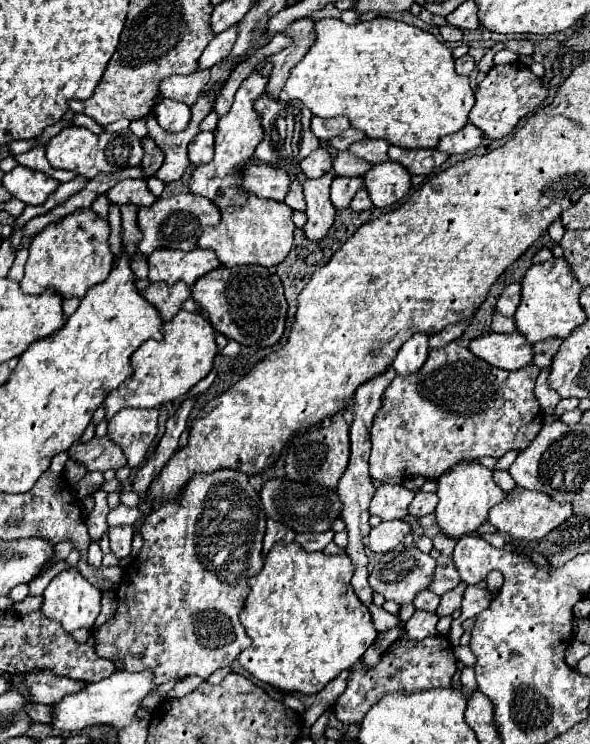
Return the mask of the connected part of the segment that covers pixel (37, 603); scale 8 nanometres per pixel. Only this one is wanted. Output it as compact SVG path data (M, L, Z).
M26 596L22 602L16 602L12 610L18 614L30 614L34 610L40 610L42 602L44 602L44 596Z

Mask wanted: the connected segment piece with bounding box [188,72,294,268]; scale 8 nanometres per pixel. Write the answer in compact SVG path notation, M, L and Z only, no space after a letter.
M252 72L234 96L234 104L226 116L222 116L214 130L214 158L208 164L196 166L188 188L192 194L200 194L212 200L220 210L220 224L214 228L204 228L198 246L210 248L216 252L222 266L246 266L246 264L260 264L260 266L276 266L280 264L294 242L294 222L292 210L284 202L264 200L252 192L244 192L240 188L240 172L254 158L254 150L260 144L264 130L260 124L260 116L254 110L254 100L264 94L268 84L266 76Z

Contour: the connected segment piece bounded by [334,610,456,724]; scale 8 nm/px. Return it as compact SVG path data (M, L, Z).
M416 610L412 618L404 624L404 630L408 634L400 636L390 644L390 648L382 654L380 662L372 668L366 668L364 660L358 660L350 668L350 678L346 684L346 690L336 698L334 702L334 714L344 724L360 724L366 712L376 704L380 698L384 698L390 692L418 692L418 690L430 690L430 688L450 688L452 674L456 672L456 658L452 654L452 644L446 636L436 634L436 622L438 616L432 612Z

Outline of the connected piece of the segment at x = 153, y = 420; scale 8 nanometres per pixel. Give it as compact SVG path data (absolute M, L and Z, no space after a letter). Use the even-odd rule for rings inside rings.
M124 408L108 422L108 436L124 450L130 468L138 468L158 432L156 408Z

